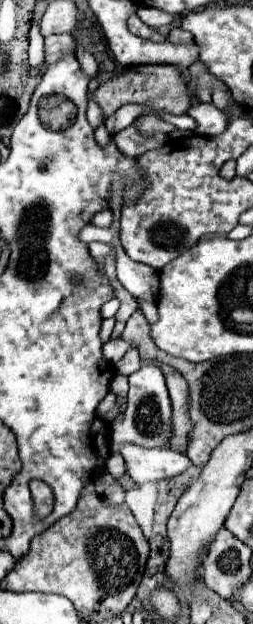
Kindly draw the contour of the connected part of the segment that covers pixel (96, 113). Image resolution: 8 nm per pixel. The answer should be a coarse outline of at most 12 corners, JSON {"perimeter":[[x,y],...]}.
{"perimeter":[[89,101],[87,121],[93,129],[105,123],[103,111]]}

